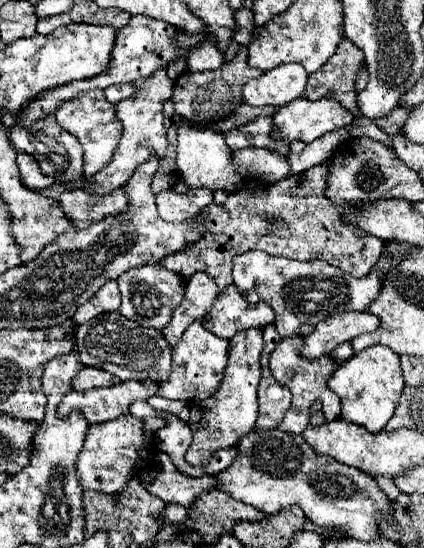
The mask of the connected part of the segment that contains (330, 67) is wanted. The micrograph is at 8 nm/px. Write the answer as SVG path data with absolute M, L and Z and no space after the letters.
M343 36L337 52L319 70L319 74L309 76L305 98L317 100L323 94L333 94L349 112L357 114L357 94L355 94L355 74L363 64L363 52Z

